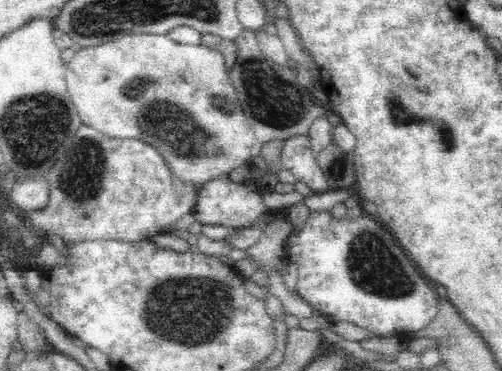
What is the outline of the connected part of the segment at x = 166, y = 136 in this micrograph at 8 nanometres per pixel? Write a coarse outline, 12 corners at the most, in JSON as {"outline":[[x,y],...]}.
{"outline":[[141,32],[82,48],[84,124],[190,187],[257,141],[218,50]]}

